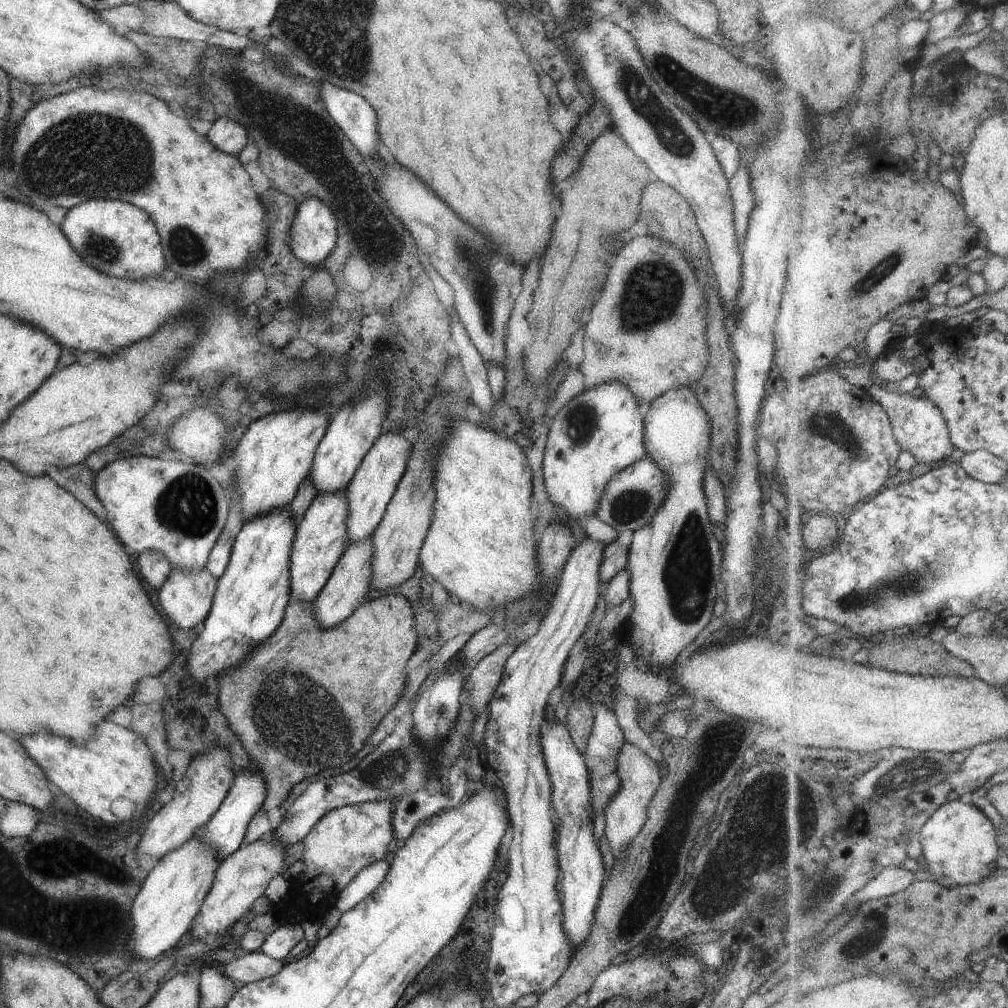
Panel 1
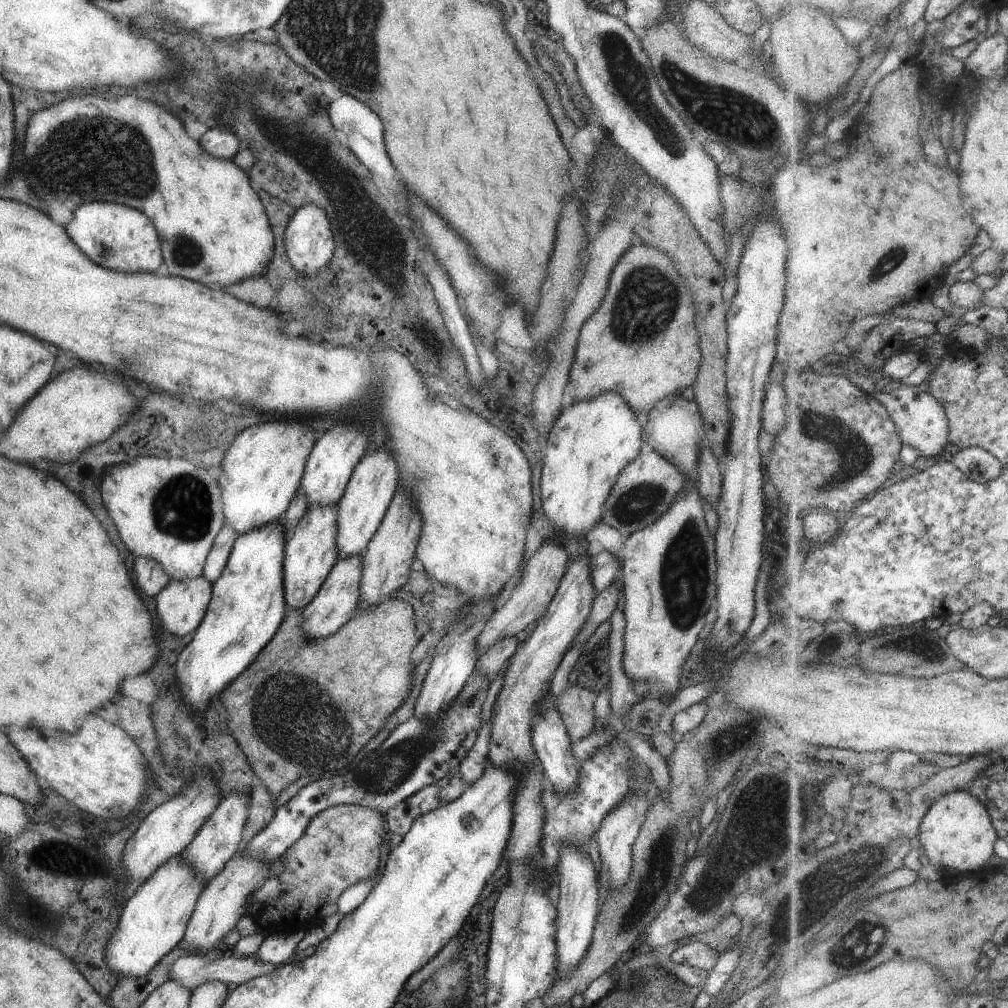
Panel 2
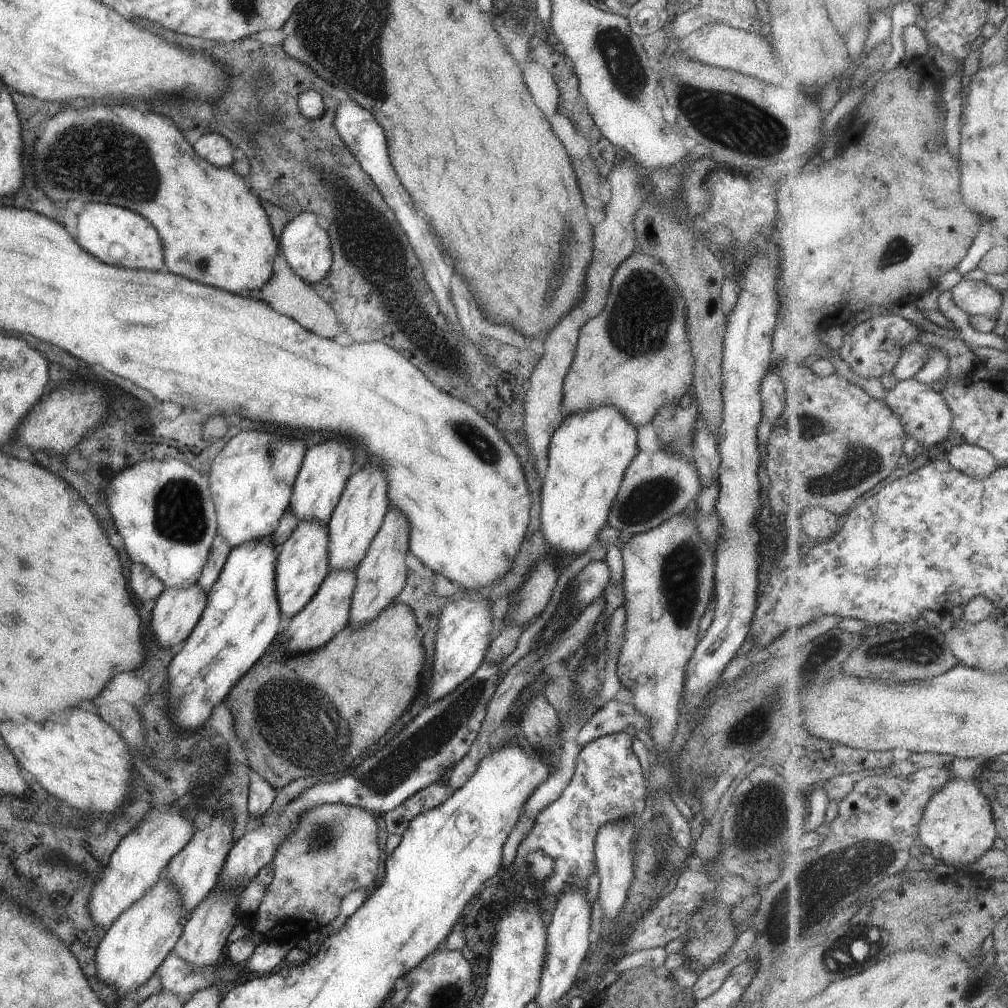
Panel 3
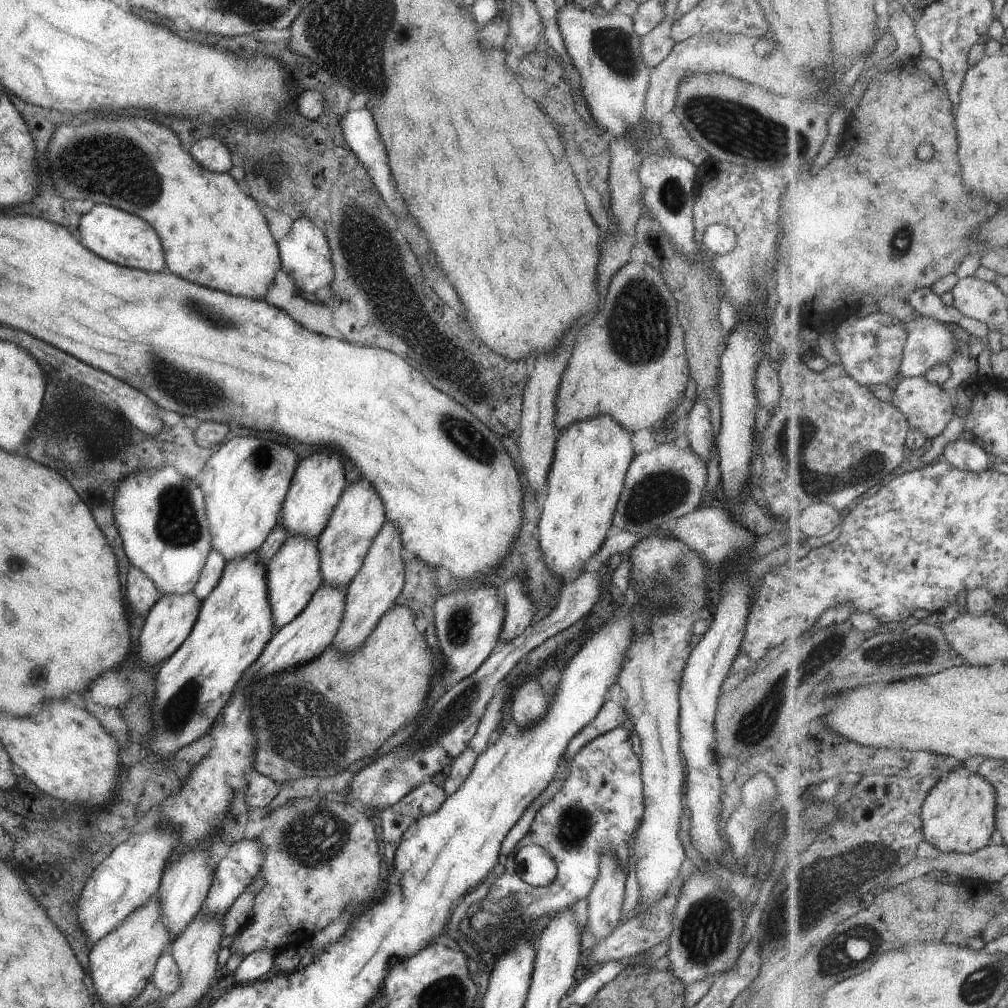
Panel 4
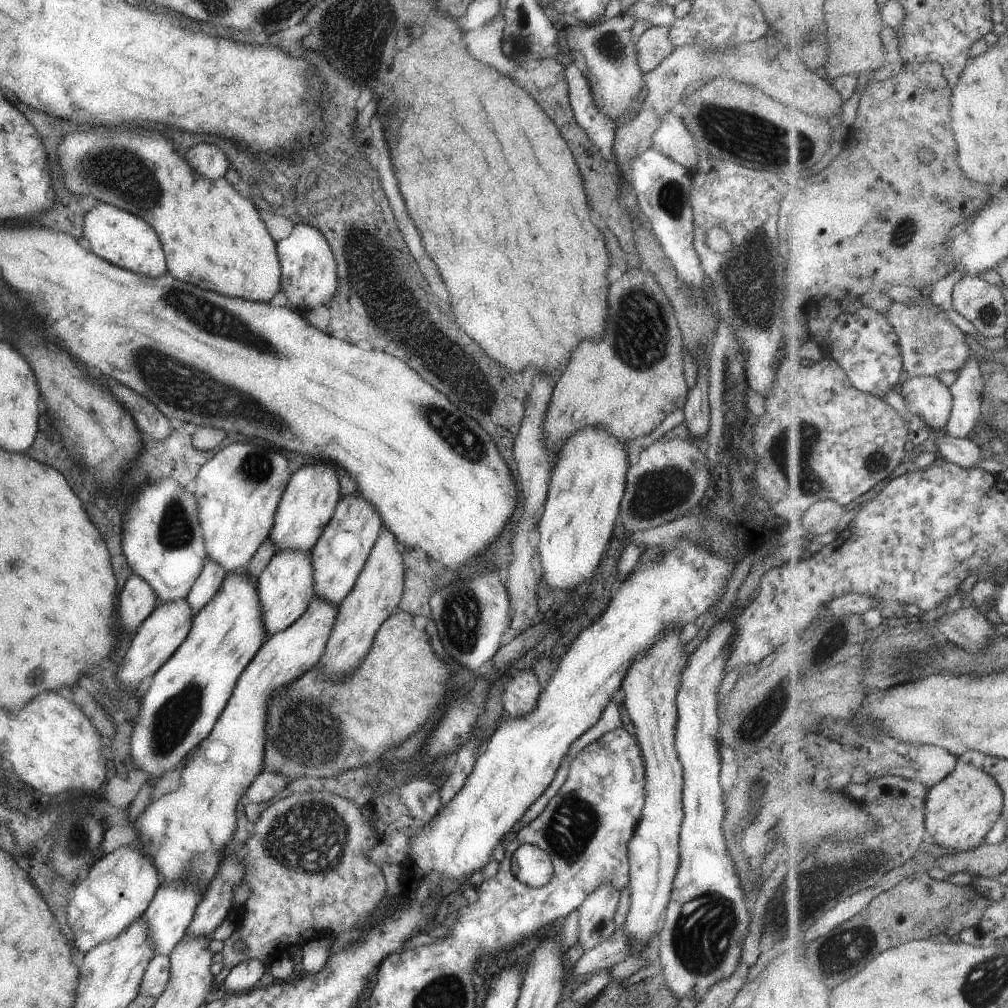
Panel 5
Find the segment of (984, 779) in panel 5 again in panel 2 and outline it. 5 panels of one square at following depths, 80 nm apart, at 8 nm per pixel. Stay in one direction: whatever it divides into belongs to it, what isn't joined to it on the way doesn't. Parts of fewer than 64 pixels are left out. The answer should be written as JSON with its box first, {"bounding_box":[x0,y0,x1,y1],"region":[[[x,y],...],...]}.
{"bounding_box":[917,790,1001,877],"region":[[[968,790],[957,791],[938,800],[923,819],[917,837],[922,844],[922,853],[927,856],[930,864],[942,869],[944,875],[958,875],[959,877],[970,875],[971,872],[988,864],[995,854],[995,842],[997,838],[1001,838],[985,805],[975,796],[971,796]]]}

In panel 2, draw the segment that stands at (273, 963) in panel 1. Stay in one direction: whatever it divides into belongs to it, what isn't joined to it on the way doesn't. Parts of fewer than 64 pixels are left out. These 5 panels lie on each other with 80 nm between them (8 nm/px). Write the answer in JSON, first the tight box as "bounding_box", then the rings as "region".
{"bounding_box":[169,953,275,990],"region":[[[227,953],[211,961],[203,956],[187,955],[176,958],[170,966],[169,979],[176,980],[181,986],[193,990],[203,981],[219,981],[223,984],[241,984],[252,978],[269,974],[275,965],[261,962],[255,955],[236,956]]]}

